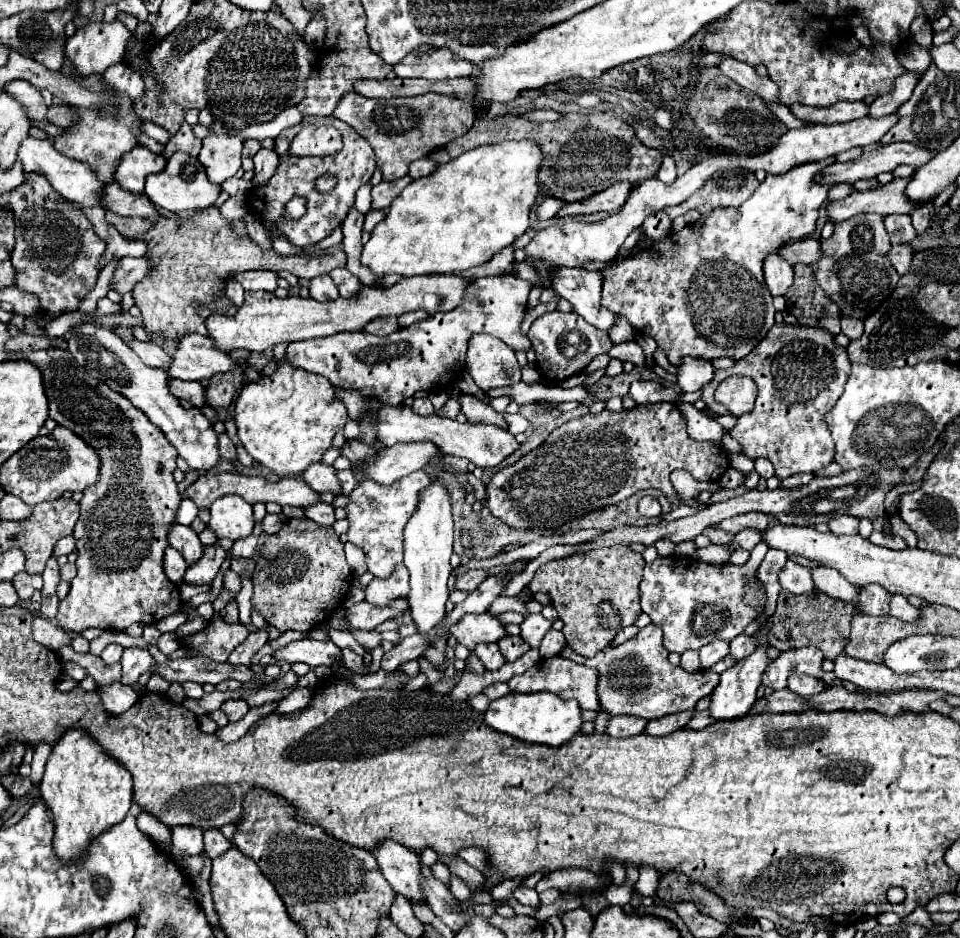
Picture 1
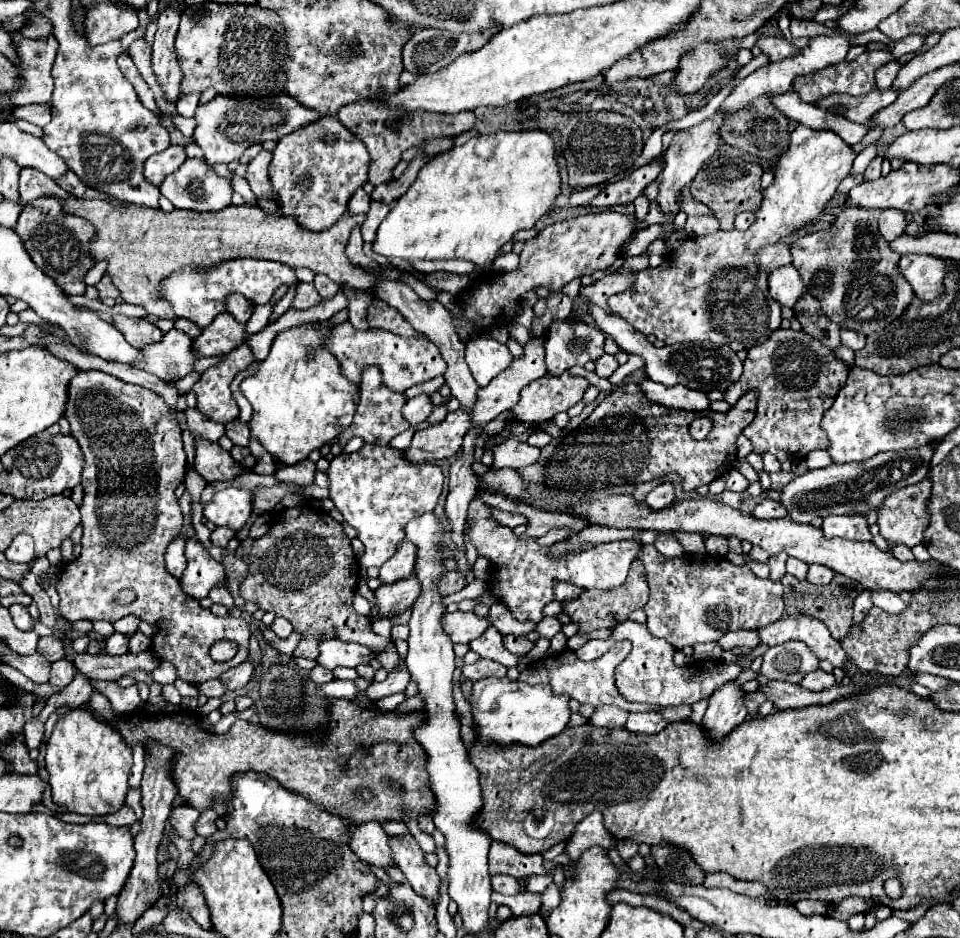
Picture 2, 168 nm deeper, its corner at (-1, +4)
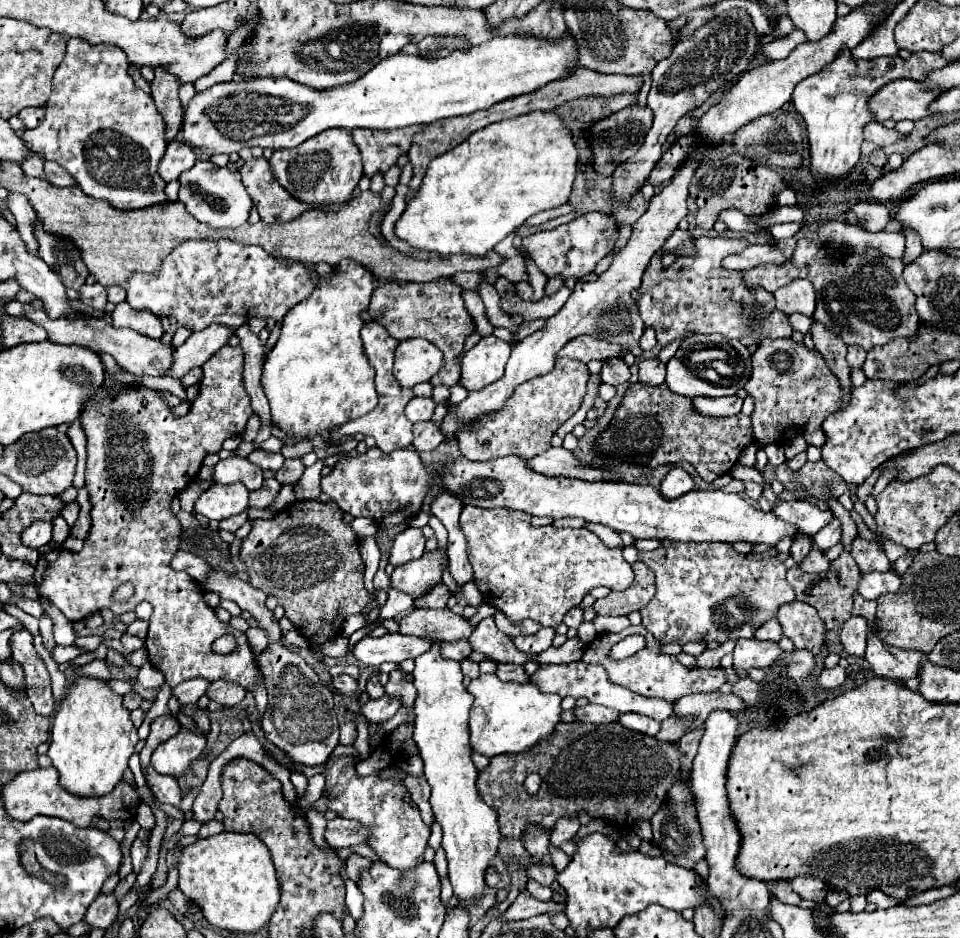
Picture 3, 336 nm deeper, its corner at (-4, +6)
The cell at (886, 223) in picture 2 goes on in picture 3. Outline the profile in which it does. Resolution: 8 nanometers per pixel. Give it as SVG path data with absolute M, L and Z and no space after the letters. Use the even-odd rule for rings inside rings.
M857 202L853 204L851 212L855 212L855 218L859 220L859 226L863 226L869 232L881 232L889 222L889 210L881 202Z

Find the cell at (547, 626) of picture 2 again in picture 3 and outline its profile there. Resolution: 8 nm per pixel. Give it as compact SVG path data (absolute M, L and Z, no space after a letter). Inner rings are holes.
M575 606L571 608L567 614L565 614L565 620L563 620L569 628L577 628L581 622L583 622L583 608Z

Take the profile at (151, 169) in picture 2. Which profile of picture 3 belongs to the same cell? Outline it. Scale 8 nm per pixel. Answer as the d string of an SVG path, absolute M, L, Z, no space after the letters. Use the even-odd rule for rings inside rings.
M173 140L167 146L167 152L159 164L159 174L165 182L177 180L185 170L189 170L197 162L193 148L181 140Z

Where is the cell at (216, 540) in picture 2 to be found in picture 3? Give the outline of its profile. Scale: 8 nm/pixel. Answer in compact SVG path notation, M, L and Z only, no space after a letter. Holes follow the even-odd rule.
M241 512L239 516L229 516L227 520L219 522L219 528L221 528L221 530L227 530L227 532L235 532L235 530L241 528L245 522L247 522L247 512Z

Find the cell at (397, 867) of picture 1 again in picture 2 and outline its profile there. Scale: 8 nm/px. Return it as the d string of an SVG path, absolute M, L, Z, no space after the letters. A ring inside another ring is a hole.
M366 822L362 826L348 826L350 830L350 848L356 852L358 858L364 858L364 862L370 862L372 866L388 868L396 866L392 862L392 850L388 846L390 836L384 832L380 822Z

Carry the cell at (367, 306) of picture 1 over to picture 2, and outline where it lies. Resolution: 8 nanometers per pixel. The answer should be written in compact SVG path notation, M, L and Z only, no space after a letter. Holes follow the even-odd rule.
M224 312L218 314L214 322L202 330L202 334L194 340L194 348L202 358L224 356L244 342L248 342L246 324L238 322L232 314Z

